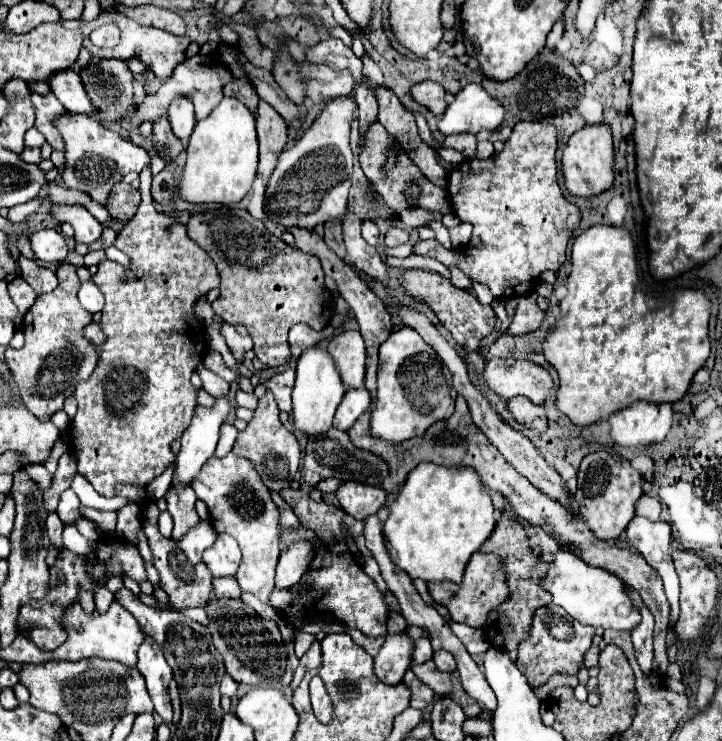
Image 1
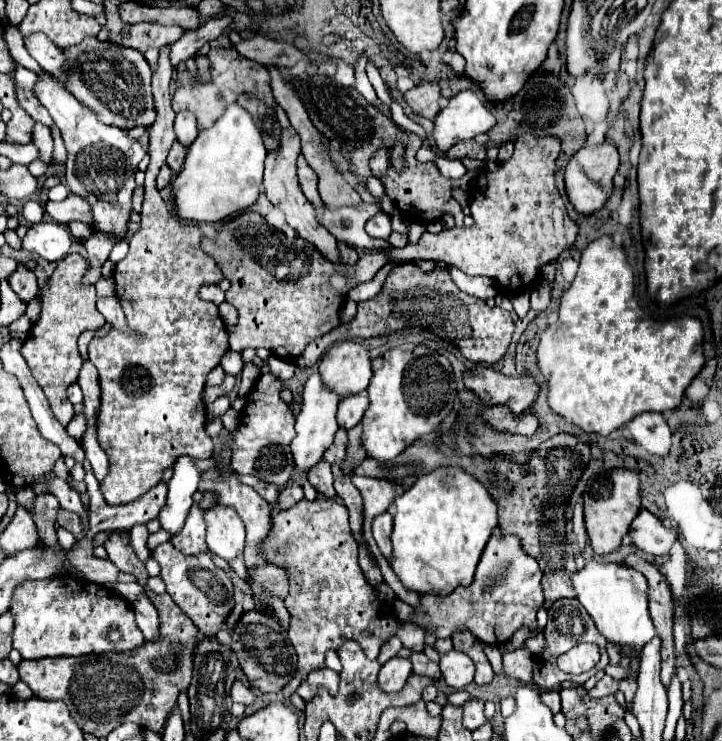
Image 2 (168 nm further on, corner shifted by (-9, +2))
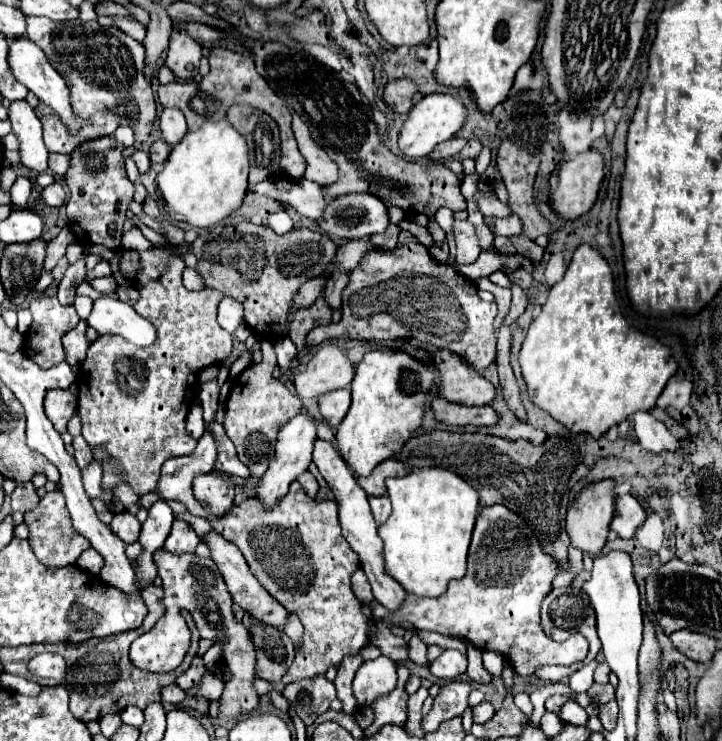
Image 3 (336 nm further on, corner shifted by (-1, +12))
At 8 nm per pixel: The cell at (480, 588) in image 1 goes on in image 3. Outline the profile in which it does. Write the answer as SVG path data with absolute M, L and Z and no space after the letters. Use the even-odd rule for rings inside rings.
M500 504L482 508L470 542L466 576L450 580L448 590L438 598L418 598L414 594L408 594L404 604L396 612L390 612L390 620L386 624L392 628L402 622L410 622L418 630L432 630L446 636L456 636L460 640L470 642L476 648L494 650L504 656L512 656L512 664L520 676L532 676L532 672L544 664L570 666L586 658L588 640L580 634L572 634L564 642L554 642L544 634L540 626L540 604L544 596L552 590L554 576L556 576L556 560L552 560L542 552L532 530L524 520L520 520L520 516L516 516L512 510Z

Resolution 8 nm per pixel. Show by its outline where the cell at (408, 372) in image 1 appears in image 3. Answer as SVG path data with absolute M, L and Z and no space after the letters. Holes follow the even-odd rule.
M400 350L366 352L362 362L356 366L356 376L352 380L352 406L350 390L346 388L322 394L318 400L322 416L332 426L340 424L336 442L344 462L350 464L356 474L366 476L376 464L400 452L406 440L422 426L424 408L432 398L434 386L436 372L418 358Z

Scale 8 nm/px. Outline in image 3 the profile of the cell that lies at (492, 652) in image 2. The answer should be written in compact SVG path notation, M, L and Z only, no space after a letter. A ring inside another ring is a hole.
M484 650L484 668L492 674L492 676L500 676L504 666L504 656L492 650Z

